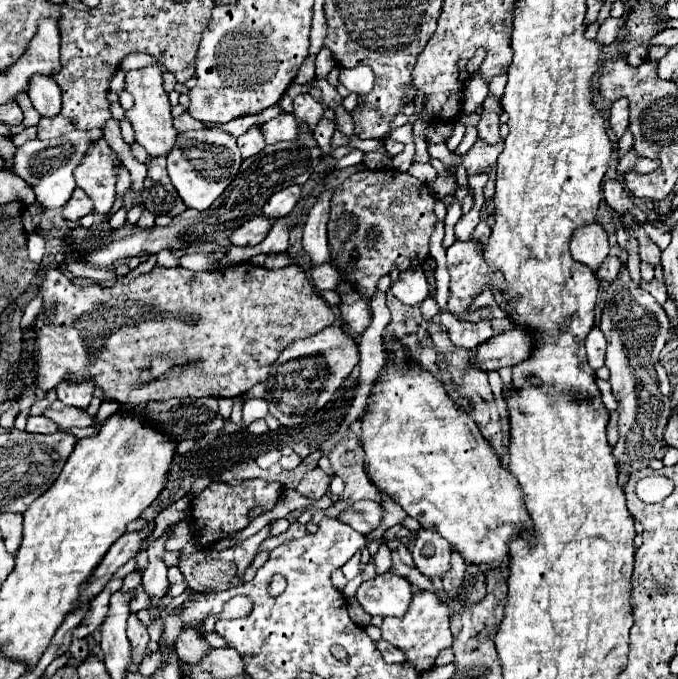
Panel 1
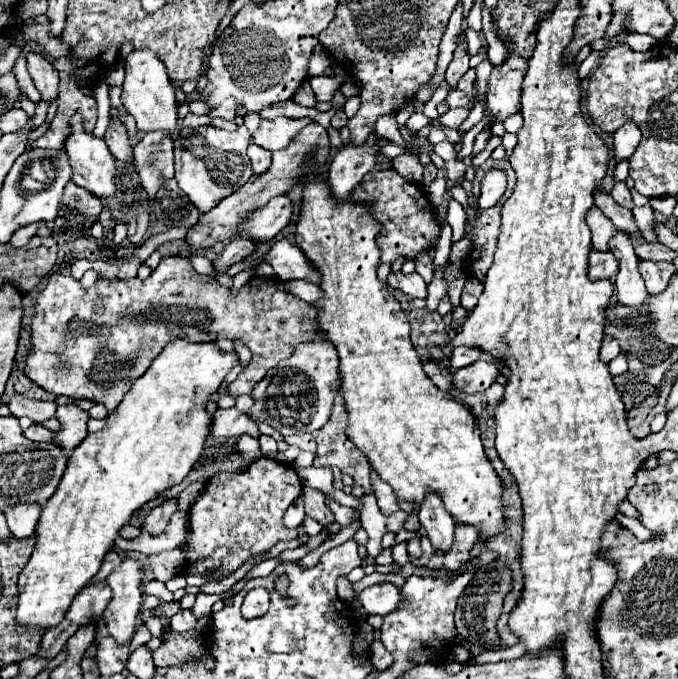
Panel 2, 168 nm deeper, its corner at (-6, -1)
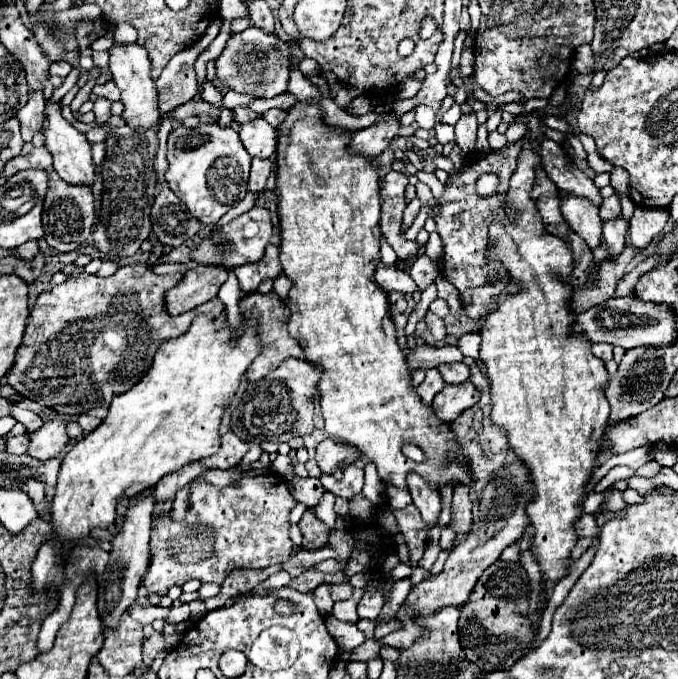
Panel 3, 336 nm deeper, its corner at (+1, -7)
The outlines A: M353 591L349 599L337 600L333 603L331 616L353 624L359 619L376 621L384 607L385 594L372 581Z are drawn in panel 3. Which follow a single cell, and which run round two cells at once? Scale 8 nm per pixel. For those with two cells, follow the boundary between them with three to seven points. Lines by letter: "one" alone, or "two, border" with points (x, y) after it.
A: two, border (373, 584), (364, 591), (356, 605), (356, 612), (359, 618)

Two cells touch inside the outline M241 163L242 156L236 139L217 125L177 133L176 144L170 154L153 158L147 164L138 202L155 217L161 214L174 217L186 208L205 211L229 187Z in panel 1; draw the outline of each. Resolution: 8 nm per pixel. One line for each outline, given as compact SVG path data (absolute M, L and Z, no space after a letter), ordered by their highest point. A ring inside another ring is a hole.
M221 127L177 133L176 144L166 157L166 169L171 183L185 206L205 211L224 192L241 167L242 156L236 139Z
M166 157L153 158L146 170L144 187L138 200L140 206L155 217L161 214L174 217L184 212L187 206L171 183L166 169Z

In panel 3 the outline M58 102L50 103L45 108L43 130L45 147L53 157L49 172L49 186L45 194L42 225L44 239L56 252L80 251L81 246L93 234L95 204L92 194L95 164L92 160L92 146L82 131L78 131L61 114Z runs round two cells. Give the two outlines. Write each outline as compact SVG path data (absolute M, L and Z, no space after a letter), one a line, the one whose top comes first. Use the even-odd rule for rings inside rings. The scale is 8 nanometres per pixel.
M58 102L50 103L45 108L43 130L45 147L53 157L51 169L66 183L71 185L84 185L91 187L94 185L95 164L92 160L92 146L88 138L82 131L78 131L74 125L71 125L61 114L61 107Z
M53 169L49 172L49 186L45 194L42 225L44 239L56 252L80 251L81 246L93 234L95 218L95 198L91 187L71 185L64 182Z

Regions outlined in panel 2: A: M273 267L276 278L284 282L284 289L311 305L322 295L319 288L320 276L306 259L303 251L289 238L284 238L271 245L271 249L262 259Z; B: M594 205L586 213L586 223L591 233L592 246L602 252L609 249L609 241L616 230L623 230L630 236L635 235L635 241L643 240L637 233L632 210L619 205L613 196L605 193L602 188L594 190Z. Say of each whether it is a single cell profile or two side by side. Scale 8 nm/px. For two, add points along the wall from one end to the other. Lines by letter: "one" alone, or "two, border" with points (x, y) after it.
A: two, border (284, 282), (286, 280), (303, 278), (317, 284)
B: two, border (594, 203), (605, 216), (616, 229)

